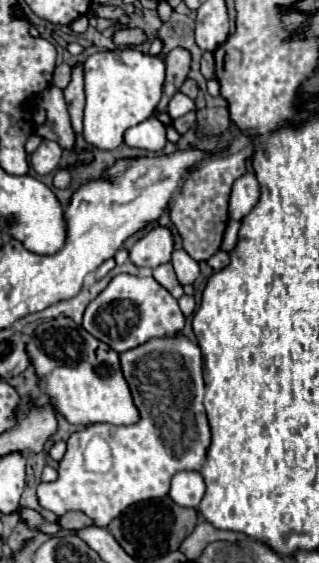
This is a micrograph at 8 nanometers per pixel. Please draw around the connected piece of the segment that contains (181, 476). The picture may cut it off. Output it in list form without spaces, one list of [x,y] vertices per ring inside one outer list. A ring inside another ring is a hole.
[[[178,471],[172,477],[170,499],[182,507],[198,507],[204,497],[204,479],[198,471]]]

